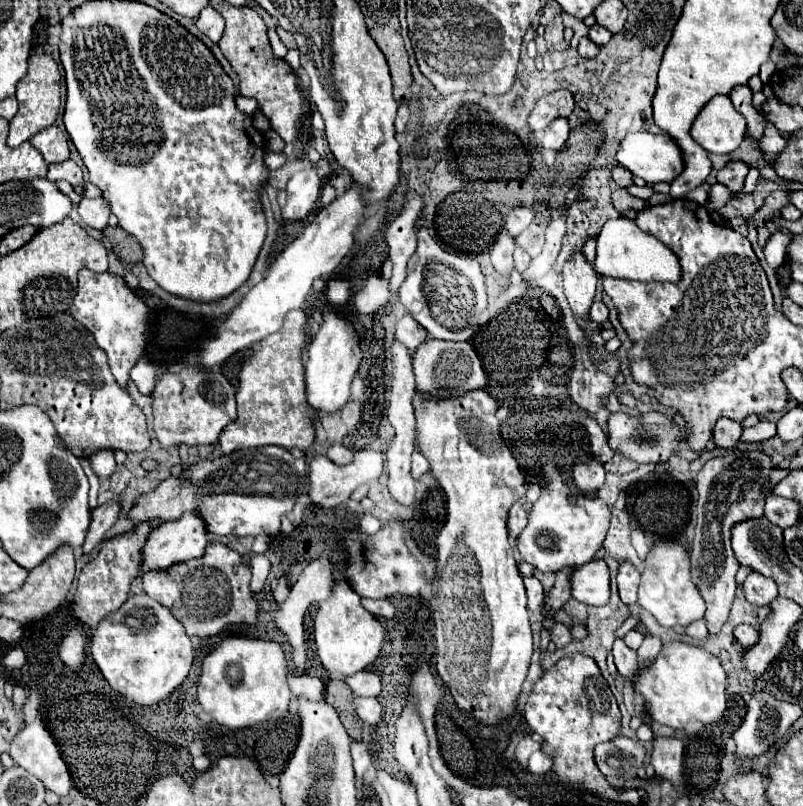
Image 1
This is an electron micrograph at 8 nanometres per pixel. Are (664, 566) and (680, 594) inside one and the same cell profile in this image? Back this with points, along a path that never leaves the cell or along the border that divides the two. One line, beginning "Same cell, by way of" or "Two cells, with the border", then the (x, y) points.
Same cell, by way of (666, 580)

